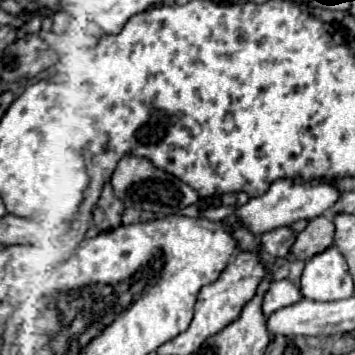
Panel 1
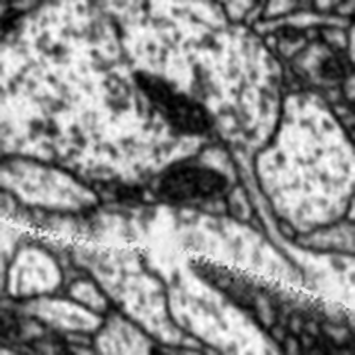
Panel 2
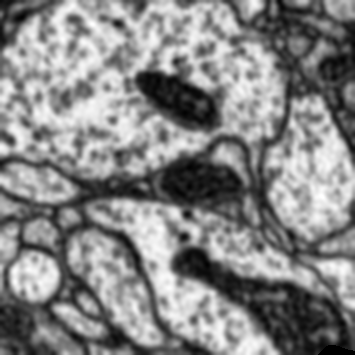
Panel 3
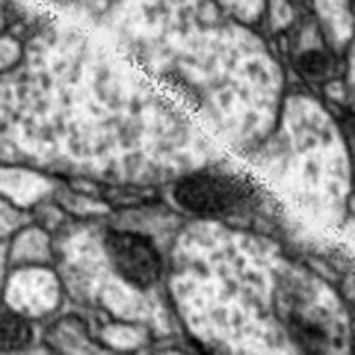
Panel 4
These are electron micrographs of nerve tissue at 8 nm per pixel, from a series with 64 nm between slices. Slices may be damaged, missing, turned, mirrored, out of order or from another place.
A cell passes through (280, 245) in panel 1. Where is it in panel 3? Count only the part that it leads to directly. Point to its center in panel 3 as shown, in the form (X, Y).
(68, 217)

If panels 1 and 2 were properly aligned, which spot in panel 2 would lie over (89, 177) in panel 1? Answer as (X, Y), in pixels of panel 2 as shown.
(254, 166)

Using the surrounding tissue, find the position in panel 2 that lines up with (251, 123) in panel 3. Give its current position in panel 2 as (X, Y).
(243, 128)

